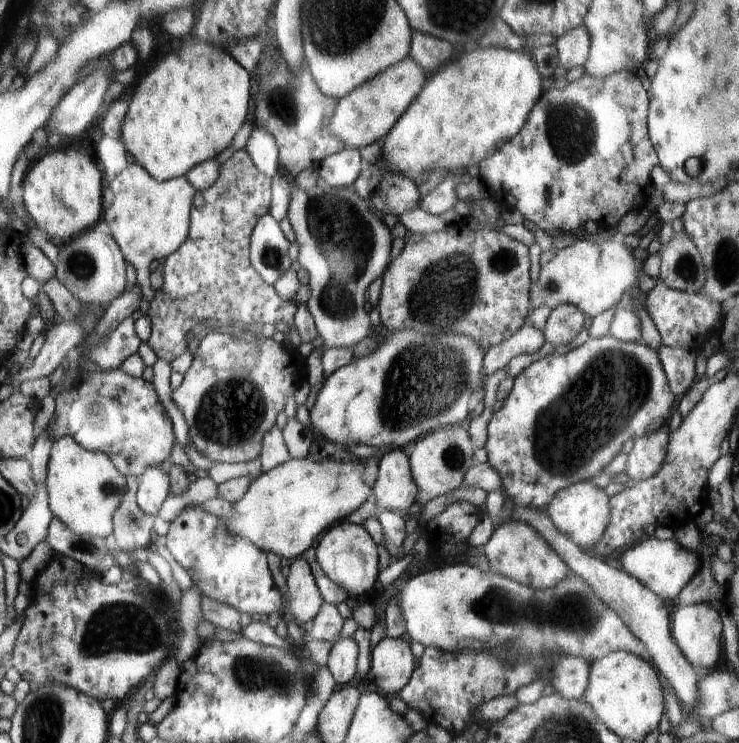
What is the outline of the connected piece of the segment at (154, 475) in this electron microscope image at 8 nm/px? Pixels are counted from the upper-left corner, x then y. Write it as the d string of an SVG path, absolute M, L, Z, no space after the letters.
M150 467L138 478L135 498L138 507L148 515L157 517L160 506L170 494L169 477L161 467Z

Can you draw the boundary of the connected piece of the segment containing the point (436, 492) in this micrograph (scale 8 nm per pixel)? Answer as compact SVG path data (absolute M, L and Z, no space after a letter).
M459 425L439 429L416 441L409 457L409 464L418 490L417 501L422 506L417 514L421 514L429 501L454 491L464 483L467 471L475 462L474 451L469 432Z

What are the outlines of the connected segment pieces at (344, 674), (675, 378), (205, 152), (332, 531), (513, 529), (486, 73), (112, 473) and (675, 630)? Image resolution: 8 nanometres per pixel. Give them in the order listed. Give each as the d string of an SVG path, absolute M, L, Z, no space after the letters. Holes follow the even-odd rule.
M336 638L328 654L326 668L335 682L349 685L357 675L358 644L353 638Z
M662 346L657 354L672 395L683 396L697 377L693 351Z
M204 43L196 44L194 54L190 50L174 52L166 56L134 90L128 104L128 114L123 121L121 140L144 170L158 182L186 175L194 166L209 159L216 159L232 141L245 121L250 120L254 80L228 52ZM182 64L192 64L192 76L182 74Z
M347 520L333 525L327 531L316 548L316 559L326 577L338 587L344 588L350 597L359 600L372 598L375 595L374 586L378 584L380 571L378 544L374 543L370 534L361 525L351 524Z
M522 521L502 524L494 530L484 546L484 554L490 572L510 578L536 591L542 591L560 585L568 576L568 566L558 554L542 539L542 536Z
M494 46L476 48L474 52L462 54L456 62L440 66L382 140L383 159L387 164L385 170L400 173L414 181L423 171L432 168L444 168L451 174L456 168L466 169L471 164L479 164L522 130L532 106L543 94L542 80L528 50L512 52Z
M64 436L54 442L47 465L47 502L53 517L58 518L73 534L96 539L110 538L113 517L128 491L128 478L122 475L102 451L90 451L78 445L71 437Z
M708 603L682 605L672 616L670 630L676 645L692 667L712 670L718 666L720 652L722 652L720 640L723 635L719 609Z

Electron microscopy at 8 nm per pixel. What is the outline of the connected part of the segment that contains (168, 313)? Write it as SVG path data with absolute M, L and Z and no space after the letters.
M246 148L234 152L221 165L218 179L209 188L196 191L189 213L190 223L186 241L164 262L164 285L154 290L154 300L150 302L148 312L151 323L151 336L147 344L157 359L171 364L176 358L187 352L188 332L204 322L218 320L222 325L235 324L247 327L251 324L293 324L298 304L284 301L277 291L266 284L249 262L250 236L256 222L269 214L271 205L271 179L258 171L252 163Z

